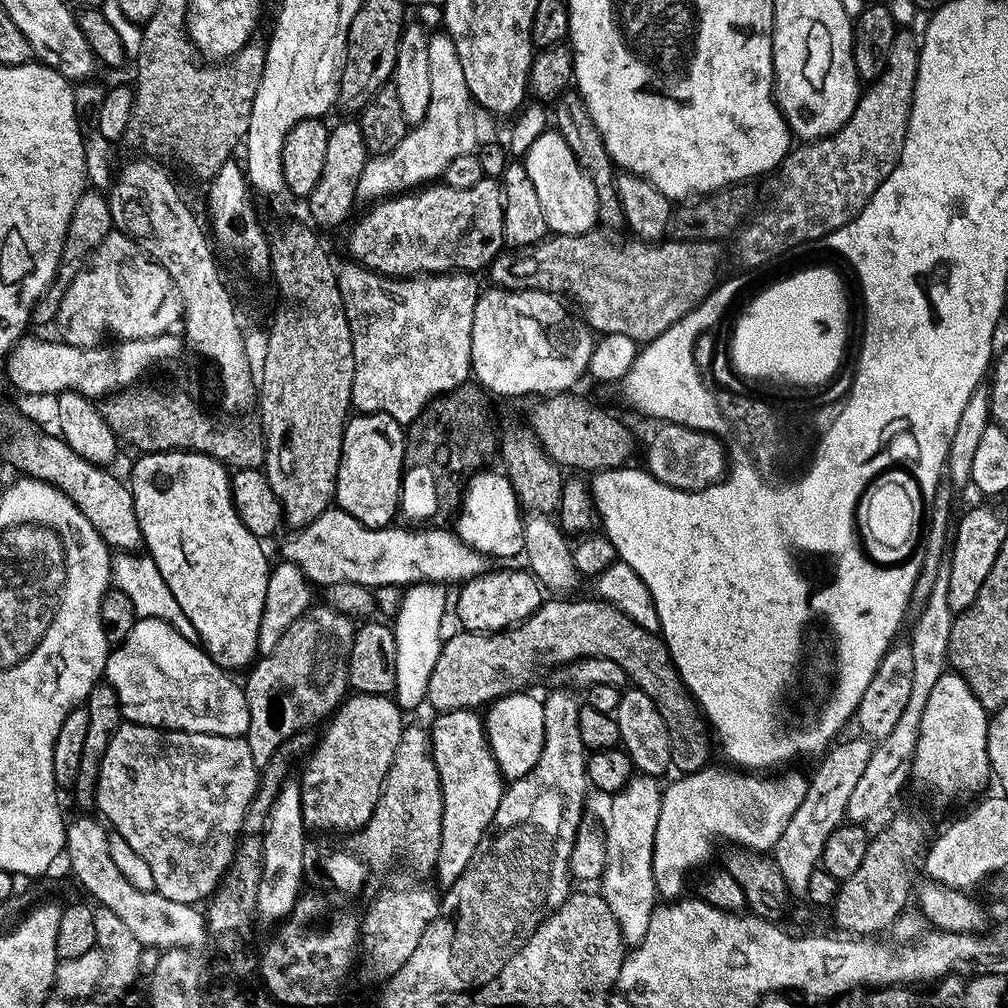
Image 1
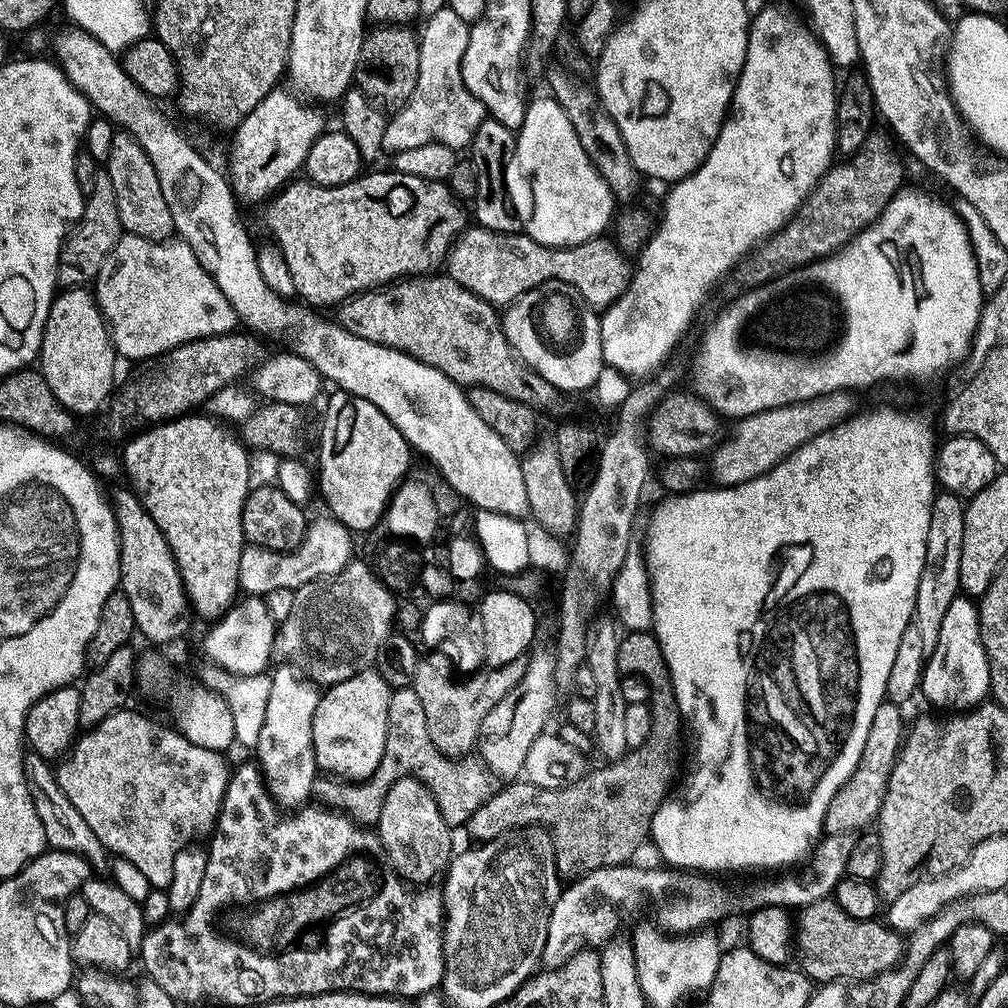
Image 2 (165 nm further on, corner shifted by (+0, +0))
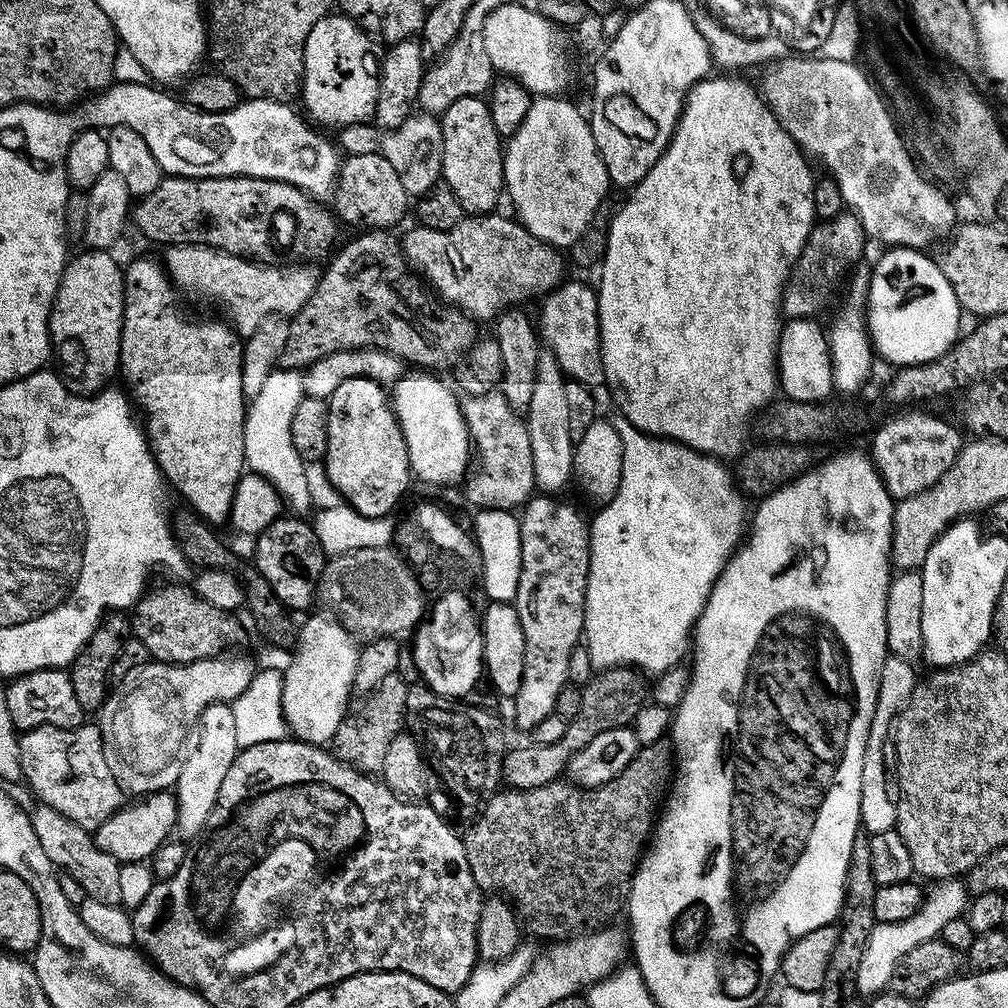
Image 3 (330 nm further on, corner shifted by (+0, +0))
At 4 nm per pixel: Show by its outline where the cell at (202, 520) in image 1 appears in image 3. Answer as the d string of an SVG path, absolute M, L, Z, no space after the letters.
M159 259L156 260L132 260L129 264L126 264L124 268L124 317L122 318L122 338L120 339L120 366L118 369L119 375L124 375L124 380L128 383L127 391L130 393L131 399L134 401L135 407L142 413L142 424L146 429L146 435L148 438L149 445L152 449L152 455L156 457L156 464L160 468L160 471L167 483L171 485L173 489L176 488L185 496L187 507L191 508L197 516L208 521L213 526L219 526L220 523L227 521L231 514L232 500L235 498L236 487L239 485L239 480L246 472L246 465L244 462L244 418L246 415L246 397L243 392L242 386L242 366L243 366L243 352L244 343L241 333L237 332L235 327L231 323L223 324L220 320L203 320L200 316L191 316L186 309L180 305L181 293L178 291L175 284L172 283L172 277L168 275L163 263Z

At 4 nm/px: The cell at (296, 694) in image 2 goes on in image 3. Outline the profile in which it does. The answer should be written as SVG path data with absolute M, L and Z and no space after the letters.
M321 610L316 614L317 616L310 617L304 625L302 623L299 625L294 651L291 653L292 661L289 662L288 669L286 667L283 669L282 710L284 720L295 739L324 746L331 741L338 726L345 720L347 712L344 711L348 708L348 699L354 696L352 683L356 673L358 644L333 615Z

